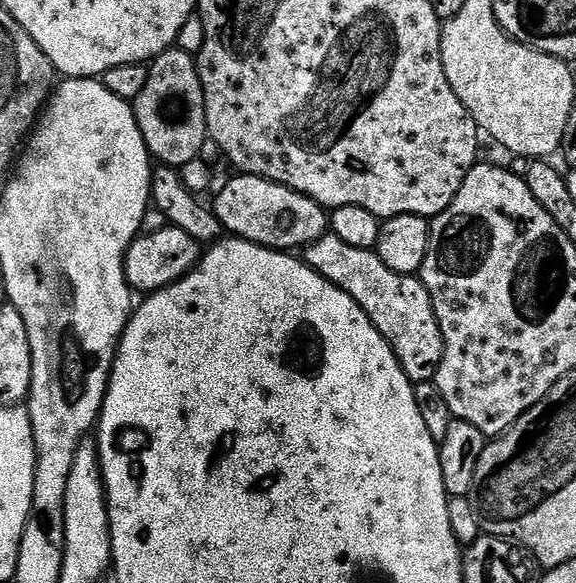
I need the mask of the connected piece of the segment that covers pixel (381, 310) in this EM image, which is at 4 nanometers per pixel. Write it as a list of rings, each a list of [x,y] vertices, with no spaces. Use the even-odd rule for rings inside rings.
[[[331,231],[315,243],[305,246],[303,260],[315,272],[323,275],[323,279],[347,291],[347,295],[351,295],[351,299],[355,299],[355,303],[367,311],[367,319],[371,319],[379,335],[387,339],[409,381],[418,385],[436,378],[439,363],[443,363],[445,340],[435,319],[431,295],[420,276],[391,271],[387,263],[379,259],[376,251],[350,247]]]

